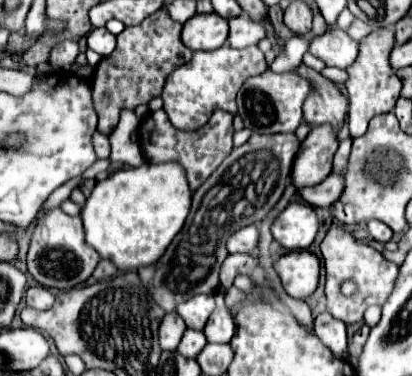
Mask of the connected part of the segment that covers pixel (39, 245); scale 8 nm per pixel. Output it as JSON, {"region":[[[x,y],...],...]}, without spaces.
{"region":[[[62,209],[48,211],[46,217],[38,219],[30,251],[28,251],[28,273],[44,287],[72,289],[82,285],[96,269],[100,255],[84,241],[84,229],[80,217],[70,217]]]}

